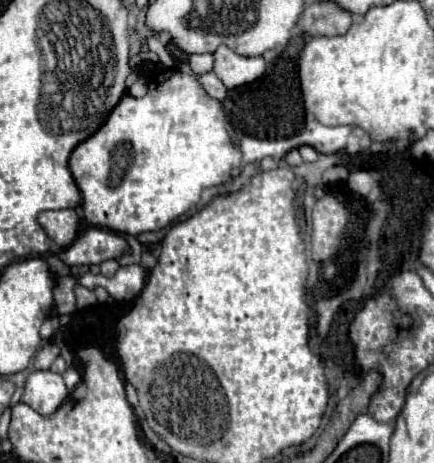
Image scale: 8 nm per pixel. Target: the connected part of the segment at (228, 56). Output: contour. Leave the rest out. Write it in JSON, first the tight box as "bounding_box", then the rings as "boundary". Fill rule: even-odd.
{"bounding_box":[213,45,267,89],"boundary":[[[225,45],[217,47],[217,51],[213,55],[215,55],[213,73],[229,89],[257,81],[267,69],[267,61],[263,57],[243,57]]]}

